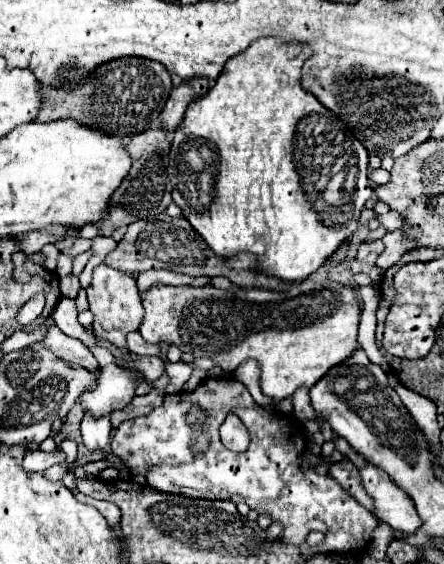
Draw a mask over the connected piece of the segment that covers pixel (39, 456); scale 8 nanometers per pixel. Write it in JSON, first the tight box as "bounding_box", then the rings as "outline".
{"bounding_box":[23,449,65,473],"outline":[[[35,449],[35,451],[27,451],[25,457],[23,457],[23,471],[27,473],[35,473],[35,471],[43,471],[47,467],[53,467],[53,465],[59,465],[65,461],[65,455],[63,451],[57,451],[57,453],[45,453],[41,449]]]}

